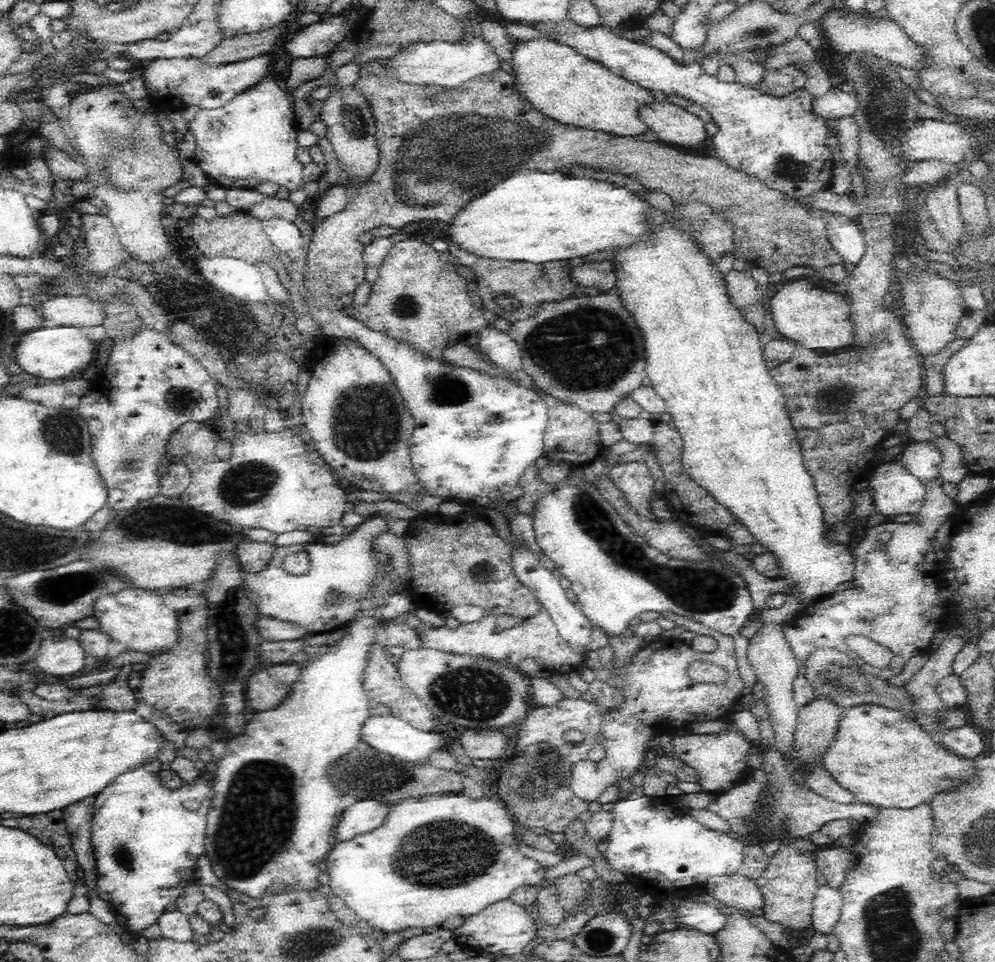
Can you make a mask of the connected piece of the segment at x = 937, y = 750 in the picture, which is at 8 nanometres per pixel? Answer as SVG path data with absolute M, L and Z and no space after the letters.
M857 704L844 709L844 714L841 716L840 722L837 724L837 730L833 739L829 742L827 749L821 754L820 765L824 767L824 770L832 775L832 778L844 790L851 792L858 803L884 808L907 809L914 808L916 805L925 803L926 801L929 803L933 799L933 796L942 789L955 787L960 781L971 779L975 775L973 768L971 768L972 761L972 758L968 760L960 760L953 754L948 754L944 748L942 748L937 742L934 742L932 736L922 730L922 727L917 723L917 721L910 717L908 711L904 712L902 710L880 706L880 704Z

